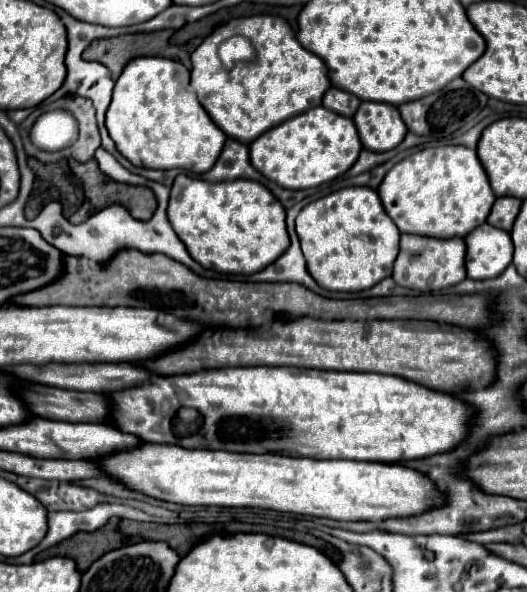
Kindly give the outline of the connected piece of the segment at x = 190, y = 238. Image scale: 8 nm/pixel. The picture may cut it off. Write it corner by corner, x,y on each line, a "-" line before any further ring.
180,174
172,184
168,220
190,256
204,268
222,274
248,276
260,272
290,244
286,232
286,210
268,188
254,180
210,184

